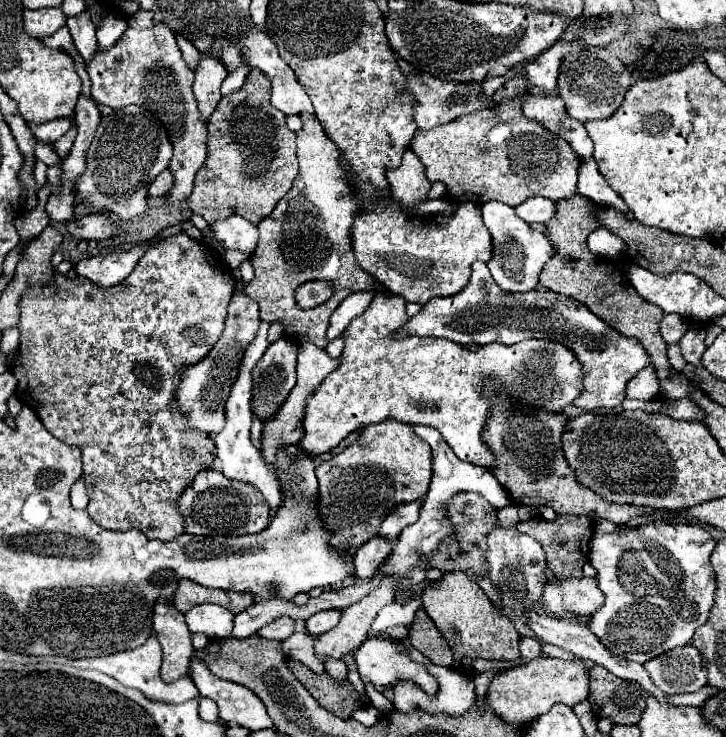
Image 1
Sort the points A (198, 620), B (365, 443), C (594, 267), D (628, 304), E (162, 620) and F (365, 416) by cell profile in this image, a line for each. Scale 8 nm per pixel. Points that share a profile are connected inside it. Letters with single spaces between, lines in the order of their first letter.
A
B
C D
E
F

